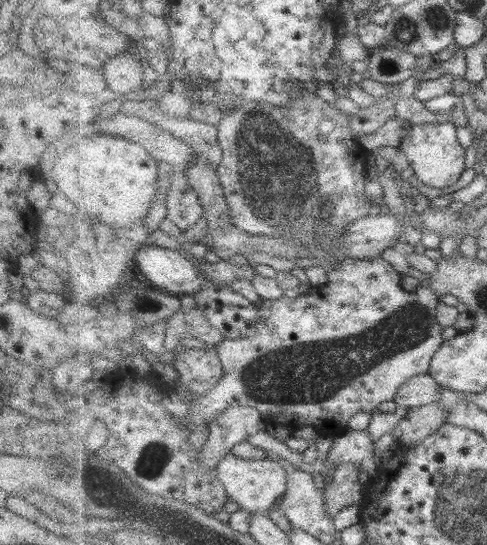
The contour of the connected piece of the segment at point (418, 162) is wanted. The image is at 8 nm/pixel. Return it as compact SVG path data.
M452 121L414 125L402 139L399 148L405 153L414 175L423 184L443 190L455 185L465 173L466 148L461 147L461 143L457 141L455 127Z

